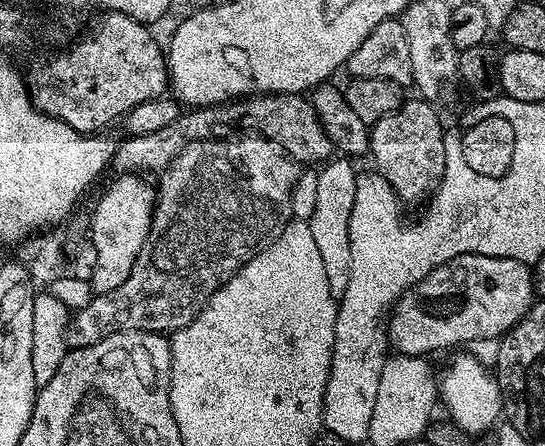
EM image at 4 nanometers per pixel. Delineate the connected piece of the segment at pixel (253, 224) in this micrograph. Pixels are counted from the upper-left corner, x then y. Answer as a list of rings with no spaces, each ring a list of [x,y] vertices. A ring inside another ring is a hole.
[[[258,133],[243,134],[247,135],[235,135],[232,139],[214,139],[214,137],[195,139],[192,143],[187,144],[186,147],[181,148],[177,160],[177,168],[179,167],[179,171],[183,175],[177,176],[175,183],[171,179],[167,179],[163,183],[163,196],[160,197],[159,203],[157,199],[153,207],[151,234],[147,237],[147,248],[139,254],[139,260],[129,273],[129,277],[116,291],[112,291],[109,295],[96,294],[94,296],[95,300],[92,303],[85,304],[78,317],[76,314],[76,317],[70,320],[66,331],[66,346],[68,348],[88,347],[118,331],[154,331],[156,333],[174,333],[179,331],[180,328],[189,325],[199,316],[199,312],[203,310],[205,304],[210,300],[211,294],[217,288],[223,286],[236,271],[240,271],[248,261],[260,255],[266,247],[273,245],[273,241],[279,238],[280,233],[285,230],[287,224],[292,222],[293,219],[292,200],[294,192],[292,193],[292,191],[299,179],[300,164],[296,163],[290,156],[283,154],[276,143],[268,141],[265,136]],[[179,191],[184,191],[191,198],[191,211],[195,214],[192,219],[183,219],[180,223]]]

